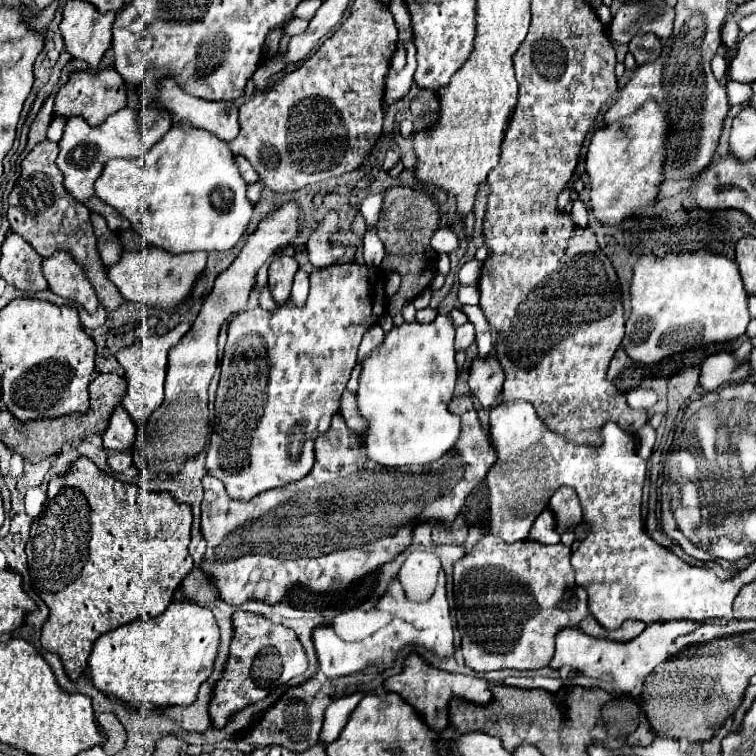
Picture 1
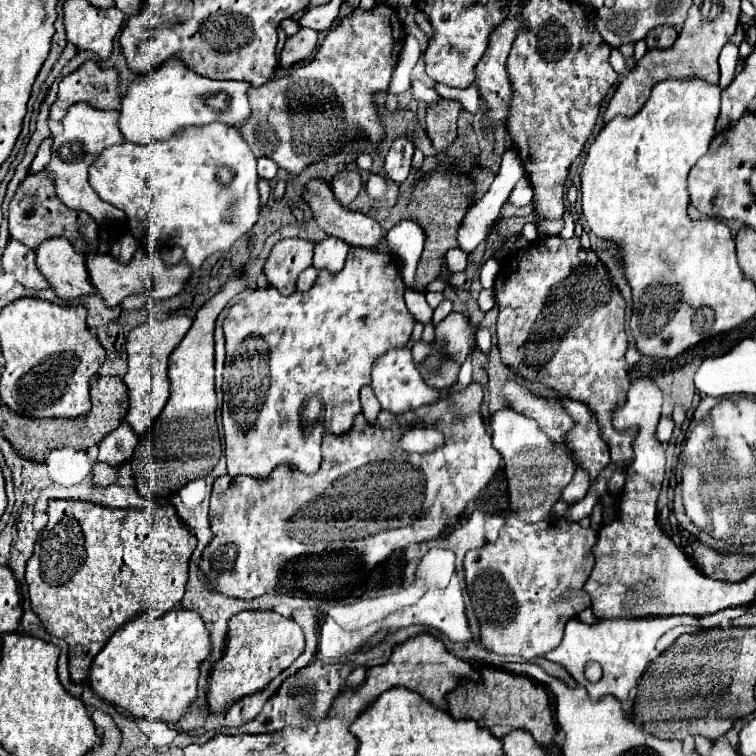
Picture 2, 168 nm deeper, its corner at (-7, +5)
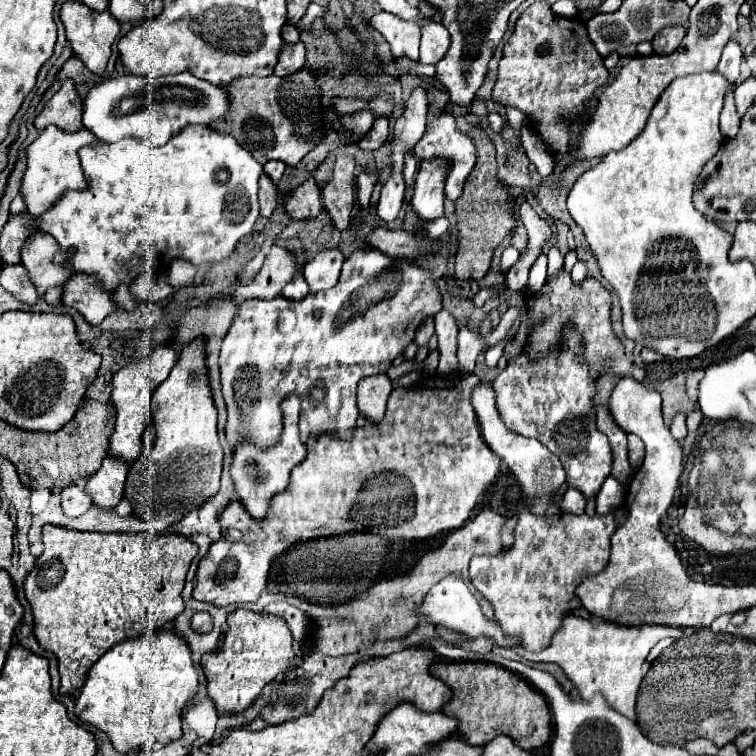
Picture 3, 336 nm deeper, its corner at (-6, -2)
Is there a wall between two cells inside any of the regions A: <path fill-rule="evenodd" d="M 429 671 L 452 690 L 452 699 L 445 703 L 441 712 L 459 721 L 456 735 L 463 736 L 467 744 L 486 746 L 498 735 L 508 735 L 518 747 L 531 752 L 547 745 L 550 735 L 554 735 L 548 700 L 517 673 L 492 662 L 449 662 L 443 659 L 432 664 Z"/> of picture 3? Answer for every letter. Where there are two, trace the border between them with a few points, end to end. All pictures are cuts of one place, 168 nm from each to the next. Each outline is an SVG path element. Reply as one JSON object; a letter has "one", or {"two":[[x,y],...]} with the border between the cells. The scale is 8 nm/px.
{"A":"one"}

